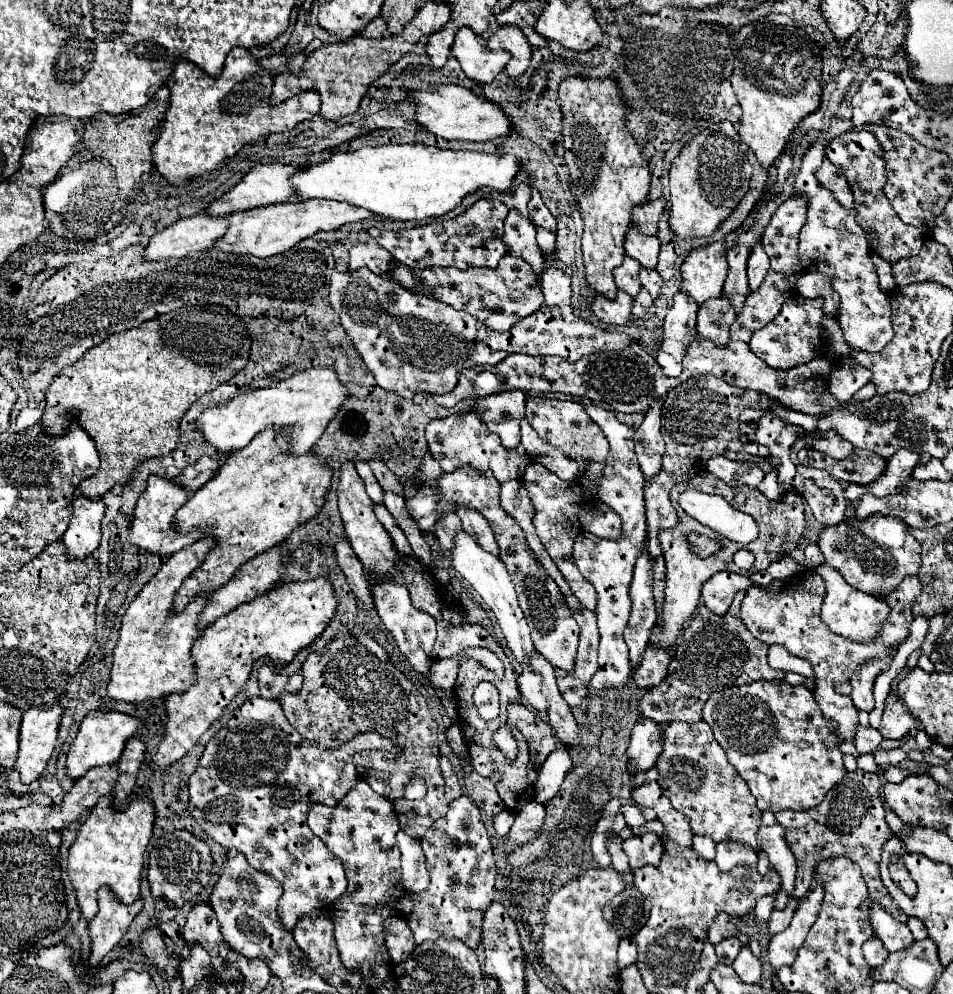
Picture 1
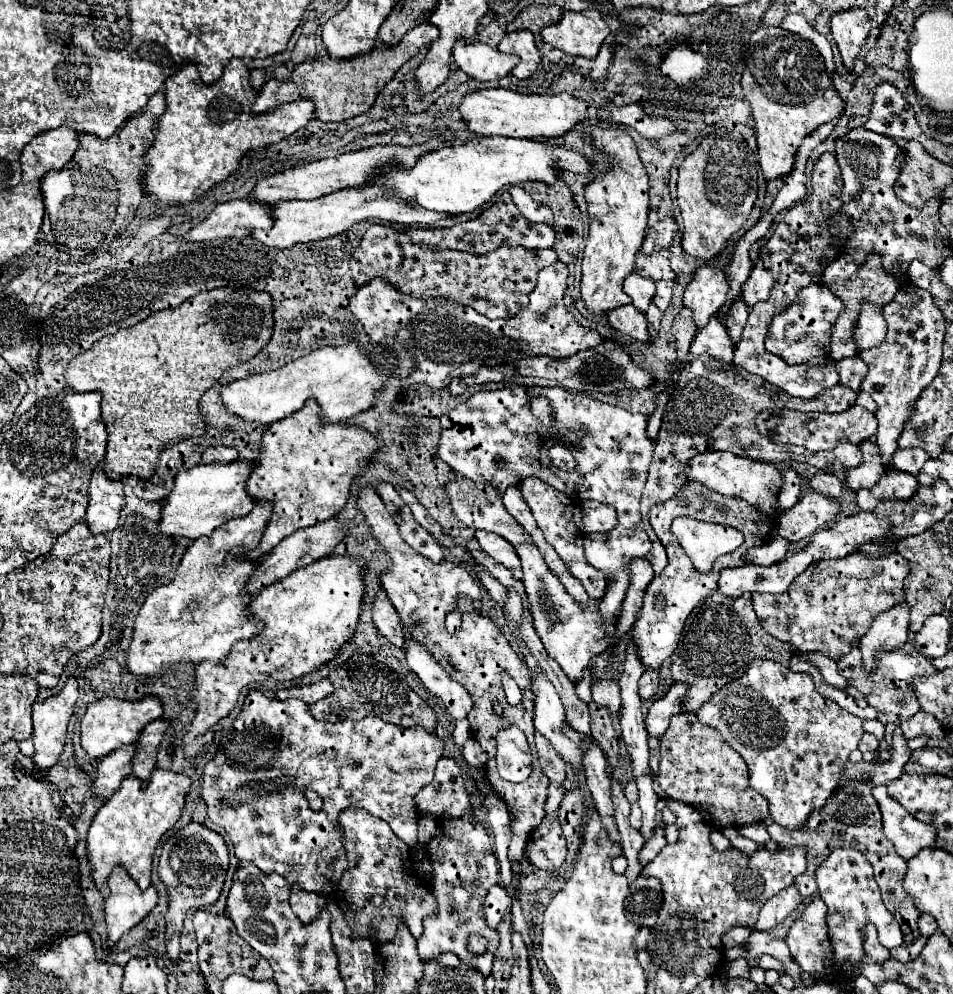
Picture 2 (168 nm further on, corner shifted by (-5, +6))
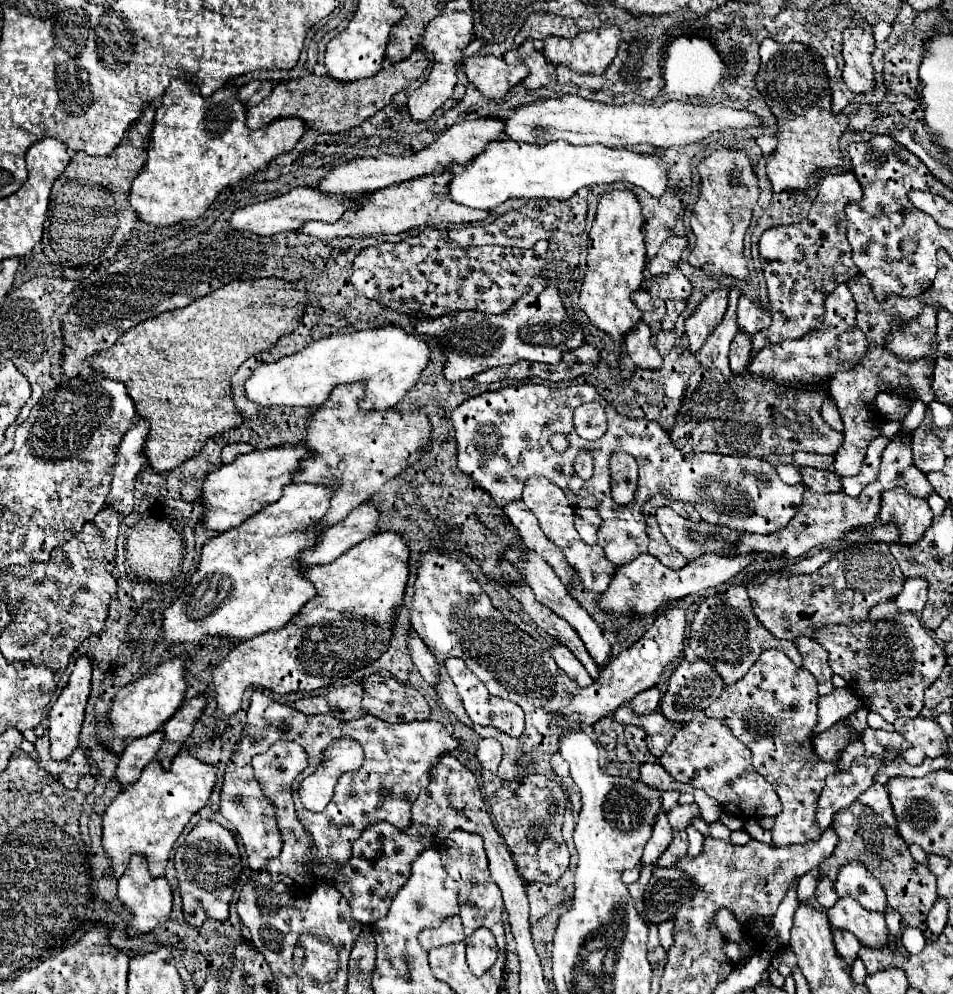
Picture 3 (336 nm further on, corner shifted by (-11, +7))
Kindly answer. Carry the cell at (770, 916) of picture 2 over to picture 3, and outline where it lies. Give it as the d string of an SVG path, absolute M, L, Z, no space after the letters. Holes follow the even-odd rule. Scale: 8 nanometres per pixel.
M814 868L814 870L808 872L806 876L802 876L800 882L798 882L798 900L804 902L804 900L812 898L812 896L814 896L814 890L816 890L816 886L818 886L818 880L820 880L818 868Z

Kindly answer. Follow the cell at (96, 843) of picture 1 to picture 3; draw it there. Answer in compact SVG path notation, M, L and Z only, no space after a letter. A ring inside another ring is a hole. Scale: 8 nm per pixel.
M182 750L170 764L170 770L164 770L162 764L158 760L152 760L138 782L126 786L114 800L112 804L106 808L104 812L104 834L102 834L102 846L106 850L106 854L112 858L114 862L114 874L116 878L120 878L124 874L124 870L128 868L128 860L132 854L144 854L148 858L150 864L150 872L152 876L162 876L166 870L166 864L170 860L174 842L178 840L178 836L182 834L184 826L190 822L190 818L202 810L212 794L212 788L216 784L216 766L200 762L196 756L192 756L188 750Z

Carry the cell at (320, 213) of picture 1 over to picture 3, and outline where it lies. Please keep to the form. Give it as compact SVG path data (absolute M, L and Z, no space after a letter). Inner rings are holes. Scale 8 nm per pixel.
M432 174L416 180L408 180L402 184L394 184L390 188L378 190L374 194L362 196L364 202L358 204L358 210L344 212L338 222L306 222L298 232L308 232L308 236L316 236L322 240L328 238L344 238L344 236L380 236L380 234L400 234L412 228L422 226L442 226L442 224L472 224L482 222L490 216L490 210L474 210L450 200L448 184L450 174Z

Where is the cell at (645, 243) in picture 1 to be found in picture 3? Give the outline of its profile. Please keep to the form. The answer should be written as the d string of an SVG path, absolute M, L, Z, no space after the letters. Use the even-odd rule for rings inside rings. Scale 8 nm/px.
M674 268L674 272L670 272L670 276L662 276L662 280L650 280L650 296L660 298L660 300L688 300L688 296L692 294L692 284L688 278L682 276L682 272L678 268Z

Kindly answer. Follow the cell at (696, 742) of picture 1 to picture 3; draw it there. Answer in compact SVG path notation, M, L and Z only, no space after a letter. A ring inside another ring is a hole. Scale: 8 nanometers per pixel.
M698 712L690 724L676 732L660 756L660 764L678 780L702 788L708 796L716 798L724 812L742 820L760 820L762 816L776 816L782 810L780 798L774 788L752 766L752 752L732 736L732 732L704 712Z

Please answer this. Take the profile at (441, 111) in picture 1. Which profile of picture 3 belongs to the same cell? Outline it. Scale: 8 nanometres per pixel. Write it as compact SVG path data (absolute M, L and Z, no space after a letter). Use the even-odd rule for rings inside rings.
M566 94L562 96L562 100L550 98L550 100L536 100L532 104L518 106L514 114L506 120L506 136L530 144L548 144L548 142L564 140L570 144L602 144L608 148L626 148L636 144L670 148L670 146L702 142L716 132L746 130L752 126L762 126L762 120L756 114L720 104L696 106L696 104L672 100L666 102L664 106L648 106L634 102L626 106L608 106Z

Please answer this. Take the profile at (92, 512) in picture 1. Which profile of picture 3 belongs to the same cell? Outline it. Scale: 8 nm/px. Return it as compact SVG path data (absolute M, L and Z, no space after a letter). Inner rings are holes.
M140 418L126 432L126 436L118 448L114 476L112 476L112 490L110 490L106 506L114 508L122 516L128 516L132 512L132 508L134 508L134 478L148 464L146 454L144 454L144 444L146 444L148 432L150 432L150 424Z

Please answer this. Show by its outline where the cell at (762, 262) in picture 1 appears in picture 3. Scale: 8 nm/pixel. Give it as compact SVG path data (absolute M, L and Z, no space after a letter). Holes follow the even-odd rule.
M746 296L740 298L738 302L738 312L736 312L736 324L738 330L748 334L750 338L770 326L770 312L764 308L758 308L754 302L750 302Z

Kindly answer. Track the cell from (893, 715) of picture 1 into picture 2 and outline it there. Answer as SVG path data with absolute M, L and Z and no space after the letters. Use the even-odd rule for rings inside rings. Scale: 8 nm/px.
M856 643L856 645L852 645L852 653L848 653L846 657L842 657L838 661L838 671L848 683L852 683L852 687L856 687L858 691L862 691L866 695L868 705L878 709L880 723L900 725L902 721L910 719L912 715L916 715L920 711L920 703L916 701L916 695L912 693L912 679L918 675L932 675L936 669L928 657L924 657L922 653L916 653L916 647L908 643L900 649L896 649L896 653L884 653L884 657L880 657L880 669L876 673L872 673L870 679L866 679L864 667L860 665L860 649Z

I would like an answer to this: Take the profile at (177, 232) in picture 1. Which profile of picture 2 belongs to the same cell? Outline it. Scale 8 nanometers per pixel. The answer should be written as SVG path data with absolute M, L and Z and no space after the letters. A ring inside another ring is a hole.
M238 199L238 201L226 201L216 205L216 209L196 227L186 231L182 235L184 241L212 241L212 239L232 239L232 237L246 237L250 229L270 229L272 219L268 217L268 205L260 205L260 201L248 201L248 199Z

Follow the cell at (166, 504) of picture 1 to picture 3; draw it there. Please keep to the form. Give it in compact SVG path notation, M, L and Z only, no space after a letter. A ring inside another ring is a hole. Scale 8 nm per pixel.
M298 442L298 444L282 444L282 446L276 446L276 448L270 448L270 450L254 450L246 456L236 456L236 460L232 464L224 464L222 468L210 472L206 476L206 482L202 486L202 504L206 506L204 510L204 526L210 528L210 530L216 530L216 532L226 532L230 528L236 528L240 526L246 518L254 516L256 512L260 512L262 508L266 508L268 504L274 504L280 500L282 496L282 488L286 484L290 484L292 480L292 474L300 470L300 462L306 460L310 456L310 448L306 448L306 444Z

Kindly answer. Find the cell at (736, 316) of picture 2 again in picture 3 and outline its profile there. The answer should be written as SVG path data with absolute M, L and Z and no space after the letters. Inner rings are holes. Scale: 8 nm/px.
M740 332L736 334L732 348L730 348L730 368L734 374L742 374L748 370L750 364L750 356L752 356L752 346L750 346L750 338L742 336Z

